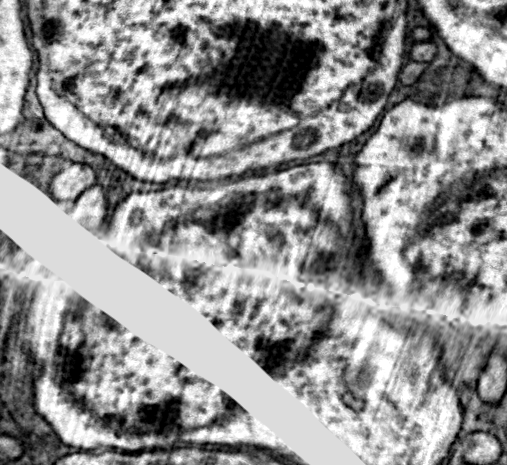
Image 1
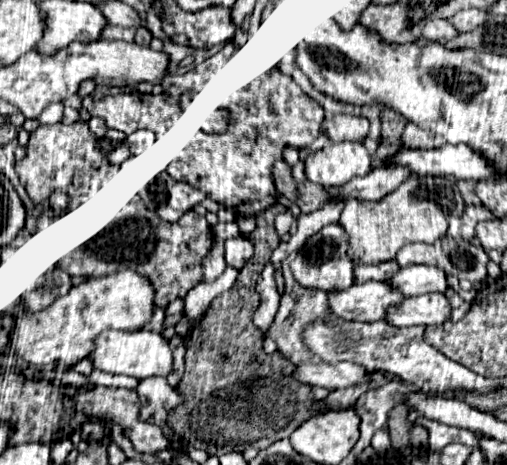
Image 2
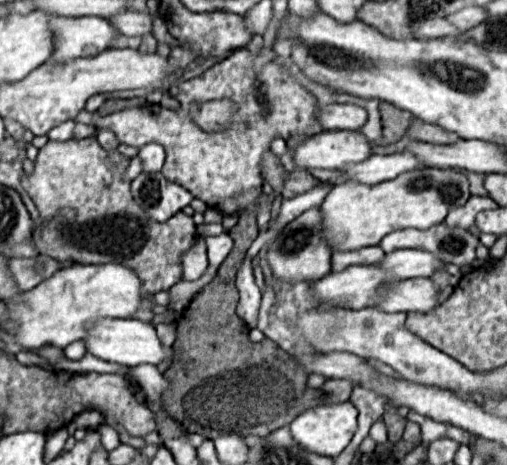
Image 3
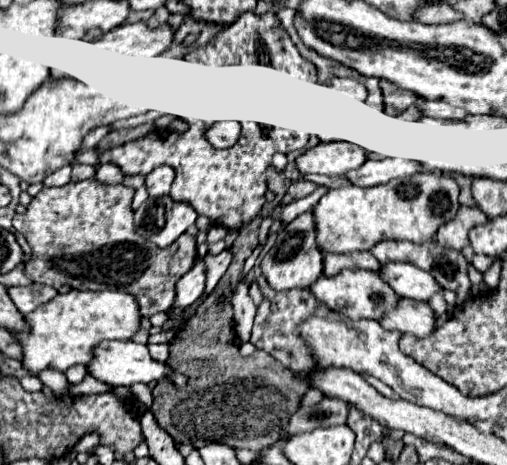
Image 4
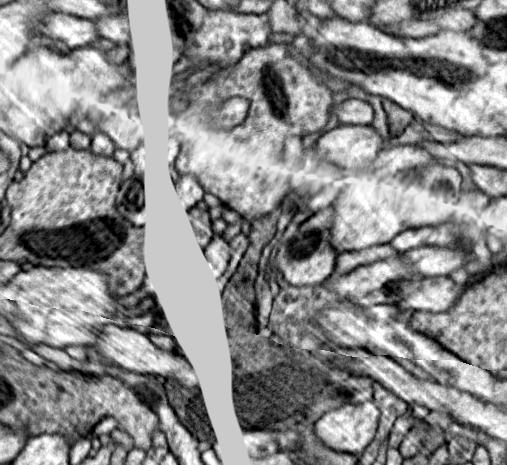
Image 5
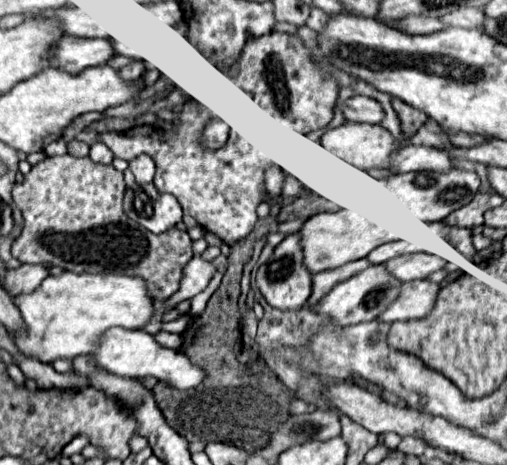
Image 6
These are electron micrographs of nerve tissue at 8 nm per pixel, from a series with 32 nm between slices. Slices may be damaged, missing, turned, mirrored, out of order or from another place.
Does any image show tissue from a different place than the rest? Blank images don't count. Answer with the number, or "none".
1

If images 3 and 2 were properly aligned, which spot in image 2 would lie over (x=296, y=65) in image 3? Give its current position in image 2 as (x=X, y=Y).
(x=305, y=73)

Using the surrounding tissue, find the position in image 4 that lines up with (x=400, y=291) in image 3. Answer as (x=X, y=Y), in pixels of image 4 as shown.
(x=395, y=309)

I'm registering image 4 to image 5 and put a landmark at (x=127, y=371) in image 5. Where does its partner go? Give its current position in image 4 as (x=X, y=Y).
(x=117, y=384)

